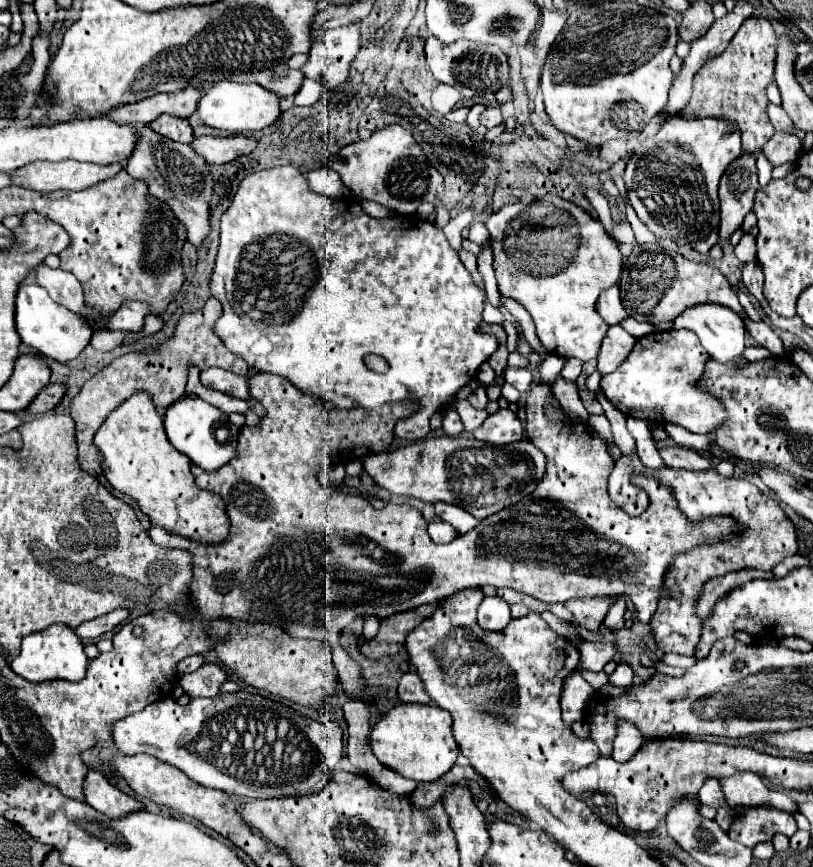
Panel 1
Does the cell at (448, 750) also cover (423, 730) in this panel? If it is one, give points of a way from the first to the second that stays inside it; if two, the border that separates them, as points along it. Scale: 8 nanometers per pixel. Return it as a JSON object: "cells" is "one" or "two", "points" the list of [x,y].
{"cells":"one","points":[[437,738]]}

